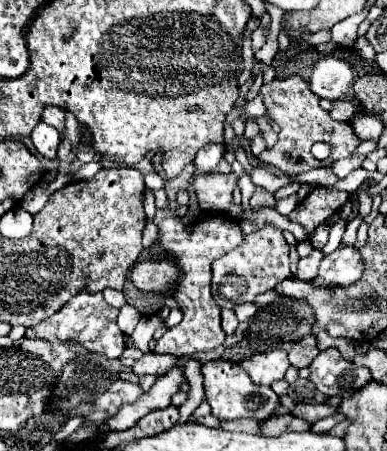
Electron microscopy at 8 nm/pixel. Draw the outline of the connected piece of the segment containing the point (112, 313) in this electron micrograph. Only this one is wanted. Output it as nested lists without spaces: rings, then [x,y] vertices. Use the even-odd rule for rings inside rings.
[[[79,290],[59,312],[55,312],[51,318],[45,318],[45,322],[39,322],[37,326],[27,328],[25,338],[39,338],[49,342],[77,342],[89,352],[101,352],[109,358],[119,358],[125,350],[125,334],[117,326],[117,314],[119,310],[109,306],[101,292],[89,292]]]

